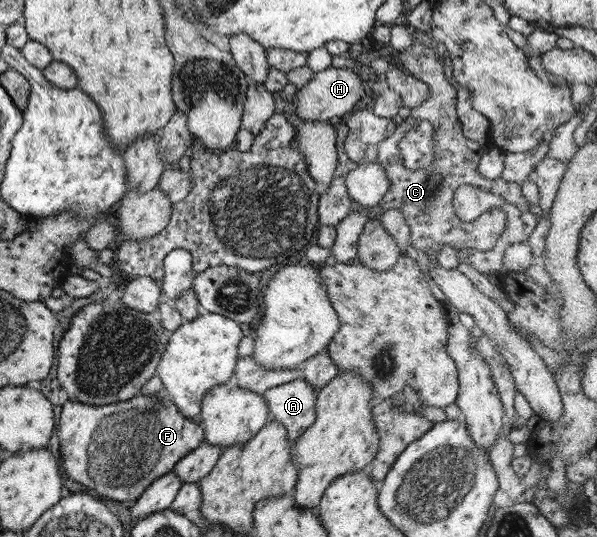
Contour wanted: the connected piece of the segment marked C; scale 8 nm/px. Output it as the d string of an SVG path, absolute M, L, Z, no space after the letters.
M409 24L404 25L413 35L413 41L402 52L398 52L398 60L401 61L409 75L423 82L429 90L426 100L411 109L408 120L410 122L416 120L416 112L418 112L418 121L427 120L434 125L435 157L426 168L398 170L400 166L396 166L396 144L399 140L398 132L404 132L406 122L402 122L400 128L395 128L386 140L376 144L378 162L382 165L386 178L389 180L388 191L378 206L382 213L386 210L402 212L402 218L410 232L409 245L424 254L430 250L434 251L437 257L440 248L444 248L444 245L453 246L452 248L459 251L463 249L474 252L492 250L502 235L506 223L506 214L502 208L490 208L475 220L462 222L454 216L451 206L452 198L458 189L468 185L488 186L488 179L476 170L479 158L484 154L484 147L478 147L461 133L461 124L455 111L456 90L446 81L444 71L442 71L442 62L438 61L440 56L436 54L435 48L421 44L420 40L414 37L414 29Z

